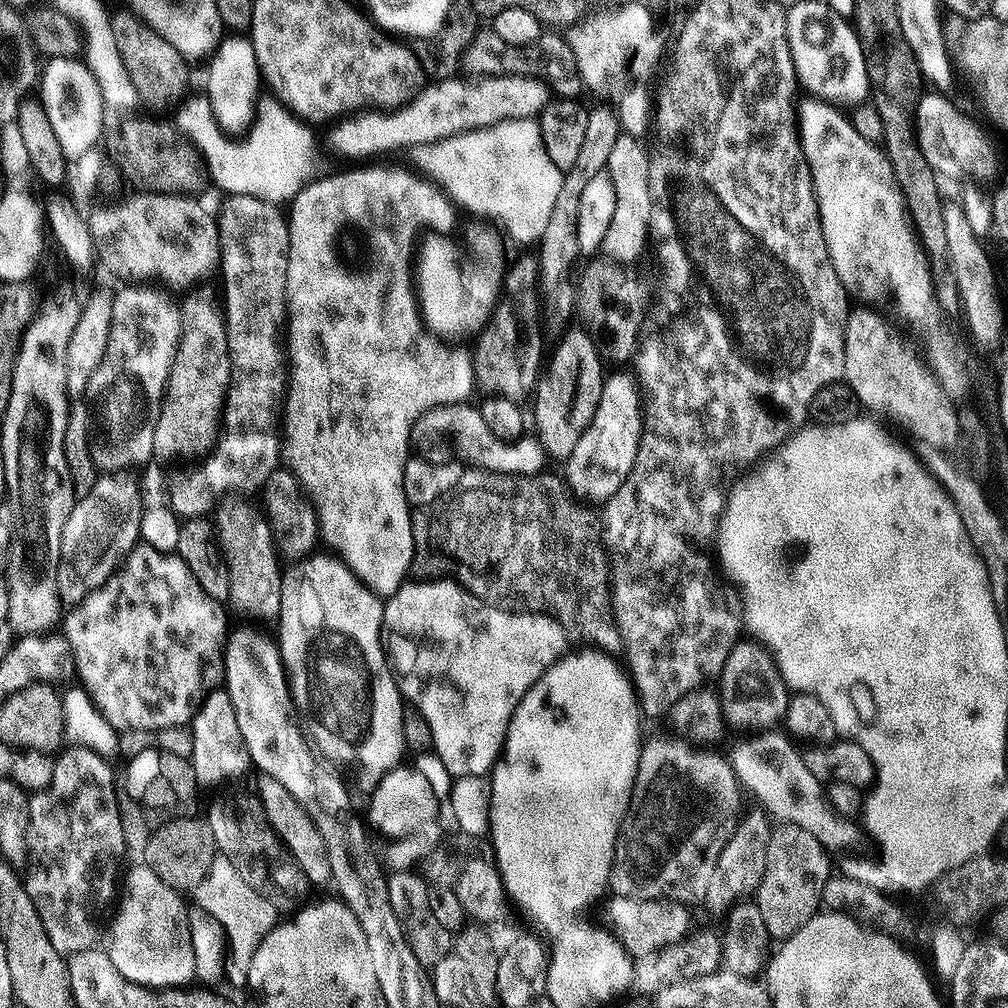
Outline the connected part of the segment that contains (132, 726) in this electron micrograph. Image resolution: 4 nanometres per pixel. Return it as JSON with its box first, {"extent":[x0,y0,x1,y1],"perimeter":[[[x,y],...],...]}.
{"extent":[62,542,230,734],"perimeter":[[[147,542],[137,543],[128,553],[115,579],[89,591],[85,596],[88,597],[81,602],[78,608],[74,609],[69,616],[67,613],[63,617],[62,635],[72,651],[72,661],[76,664],[76,676],[79,683],[90,694],[90,698],[98,706],[98,710],[104,715],[106,722],[110,722],[110,726],[114,726],[121,733],[132,731],[155,734],[162,728],[178,728],[187,725],[191,721],[194,709],[201,697],[209,690],[215,689],[222,680],[222,657],[230,631],[228,616],[224,613],[225,605],[219,600],[210,598],[210,594],[206,594],[206,590],[202,590],[202,586],[194,578],[194,574],[186,566],[186,562],[181,556],[171,552],[160,552]]]}

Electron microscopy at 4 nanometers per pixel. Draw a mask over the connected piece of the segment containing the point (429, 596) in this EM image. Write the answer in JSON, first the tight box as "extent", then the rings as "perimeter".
{"extent":[382,578,565,778],"perimeter":[[[447,578],[405,582],[393,596],[384,600],[382,636],[401,697],[430,722],[433,749],[453,778],[491,773],[503,753],[508,724],[520,700],[534,687],[548,665],[565,651],[564,632],[565,625],[552,616],[496,608]]]}

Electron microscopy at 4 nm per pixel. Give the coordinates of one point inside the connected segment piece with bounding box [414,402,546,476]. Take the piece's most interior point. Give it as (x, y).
(473, 440)

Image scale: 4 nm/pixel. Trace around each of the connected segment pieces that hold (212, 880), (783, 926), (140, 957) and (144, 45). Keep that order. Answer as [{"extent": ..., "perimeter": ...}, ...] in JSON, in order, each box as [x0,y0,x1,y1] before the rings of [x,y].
[{"extent":[194,855,278,989],"perimeter":[[[217,855],[206,878],[202,878],[200,885],[194,889],[194,896],[196,896],[195,907],[213,916],[224,932],[227,956],[224,961],[226,980],[234,987],[243,989],[248,983],[254,950],[258,950],[262,938],[266,938],[266,934],[270,934],[270,930],[278,923],[275,906],[267,900],[264,892],[254,890],[222,855]]]},{"extent":[754,822,830,941],"perimeter":[[[780,822],[773,827],[766,850],[766,870],[754,893],[754,903],[760,907],[764,925],[773,941],[787,940],[810,917],[817,915],[822,904],[822,892],[818,882],[823,881],[830,872],[824,855],[825,849],[819,841],[806,834],[806,830],[798,825]]]},{"extent":[102,862,196,990],"perimeter":[[[140,862],[126,872],[120,905],[104,936],[102,932],[102,950],[122,978],[144,988],[176,990],[191,985],[188,983],[196,976],[196,955],[188,933],[186,907],[180,902],[181,893],[162,882],[147,862]]]},{"extent":[111,16,189,108],"perimeter":[[[120,16],[111,17],[113,37],[116,39],[118,54],[129,71],[130,80],[134,82],[138,95],[144,104],[152,108],[168,108],[183,101],[189,95],[188,68],[189,61],[164,36],[159,36],[151,26],[139,18],[123,20]]]}]

